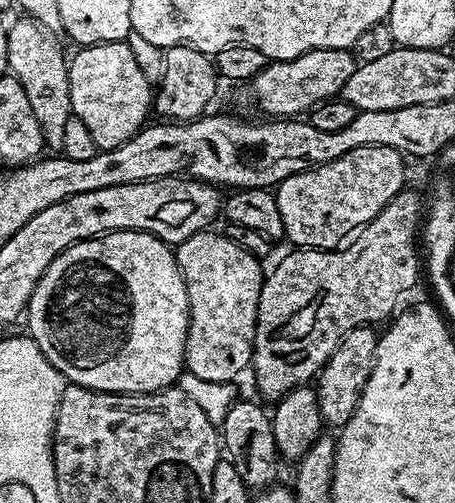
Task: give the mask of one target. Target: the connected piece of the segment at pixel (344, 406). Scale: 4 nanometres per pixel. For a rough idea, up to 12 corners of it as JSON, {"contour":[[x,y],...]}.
{"contour":[[355,327],[315,378],[326,426],[346,425],[371,379],[378,330]]}

